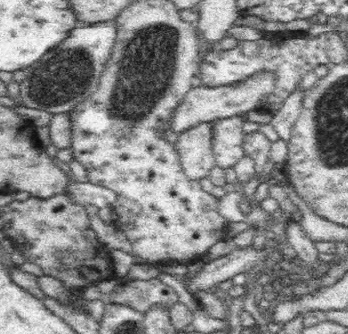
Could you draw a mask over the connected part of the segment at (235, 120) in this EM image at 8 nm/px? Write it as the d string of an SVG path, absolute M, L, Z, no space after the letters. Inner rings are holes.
M239 116L228 119L214 119L212 125L212 152L221 168L233 167L245 152L243 151L243 120Z

